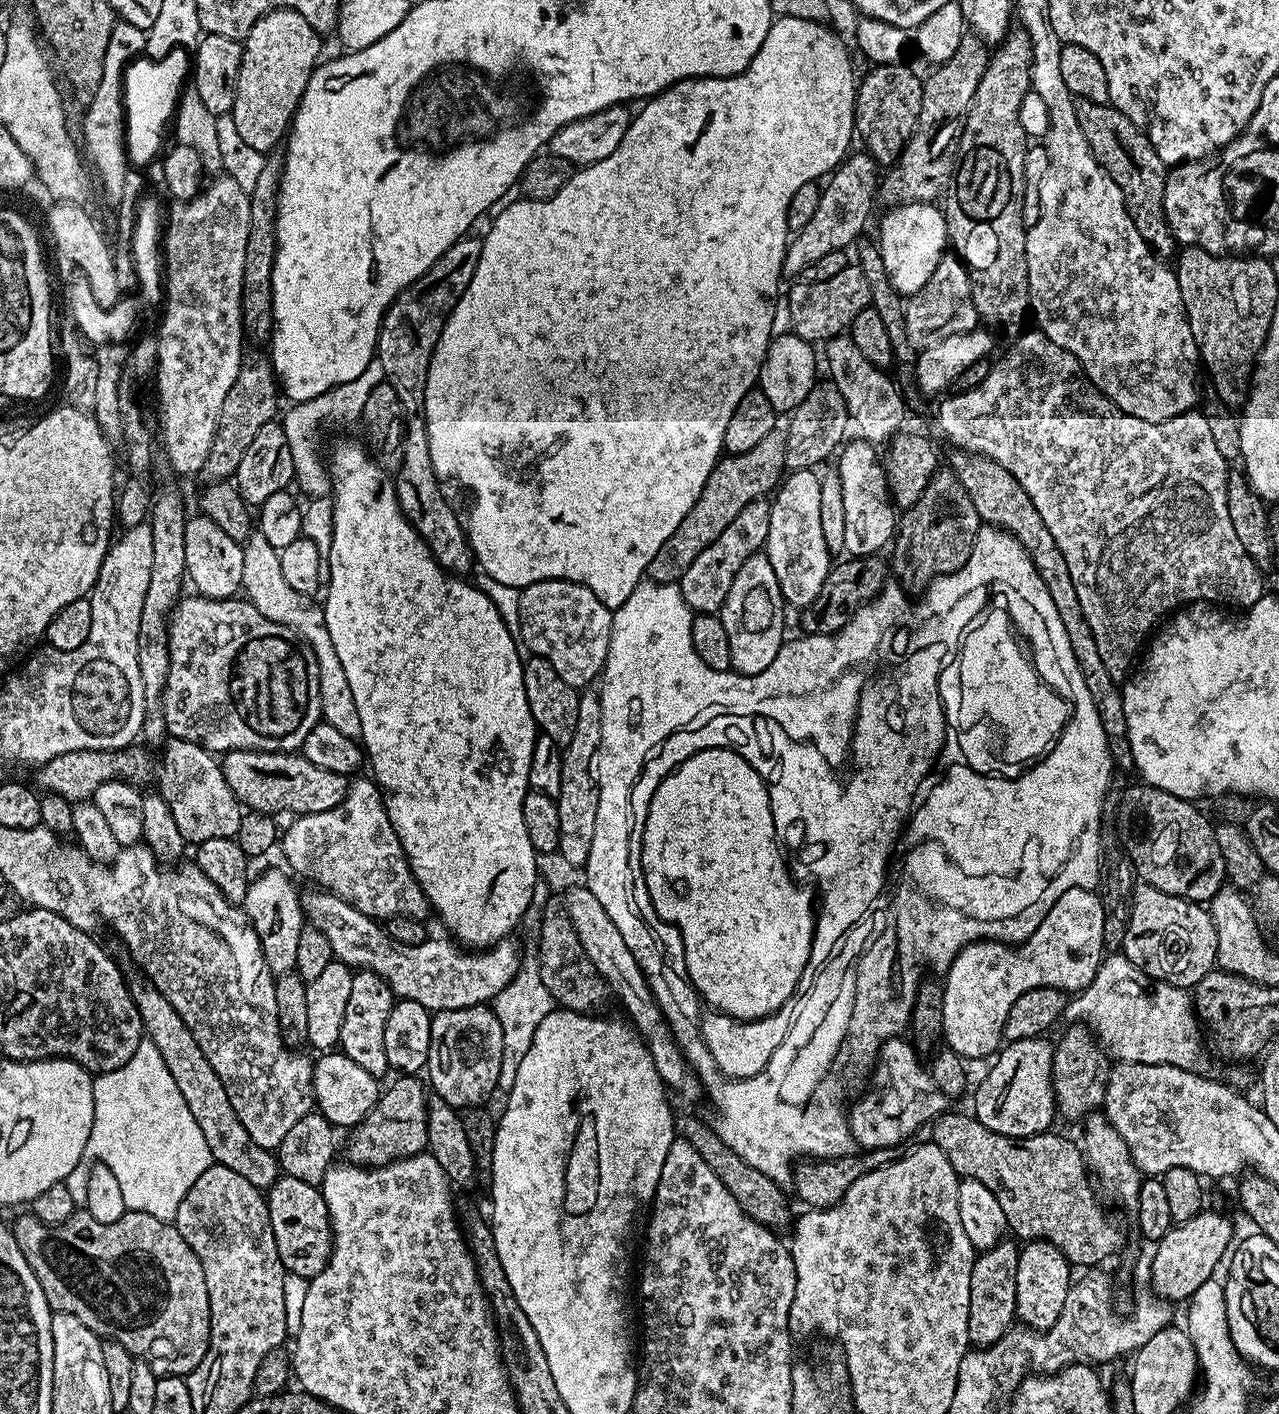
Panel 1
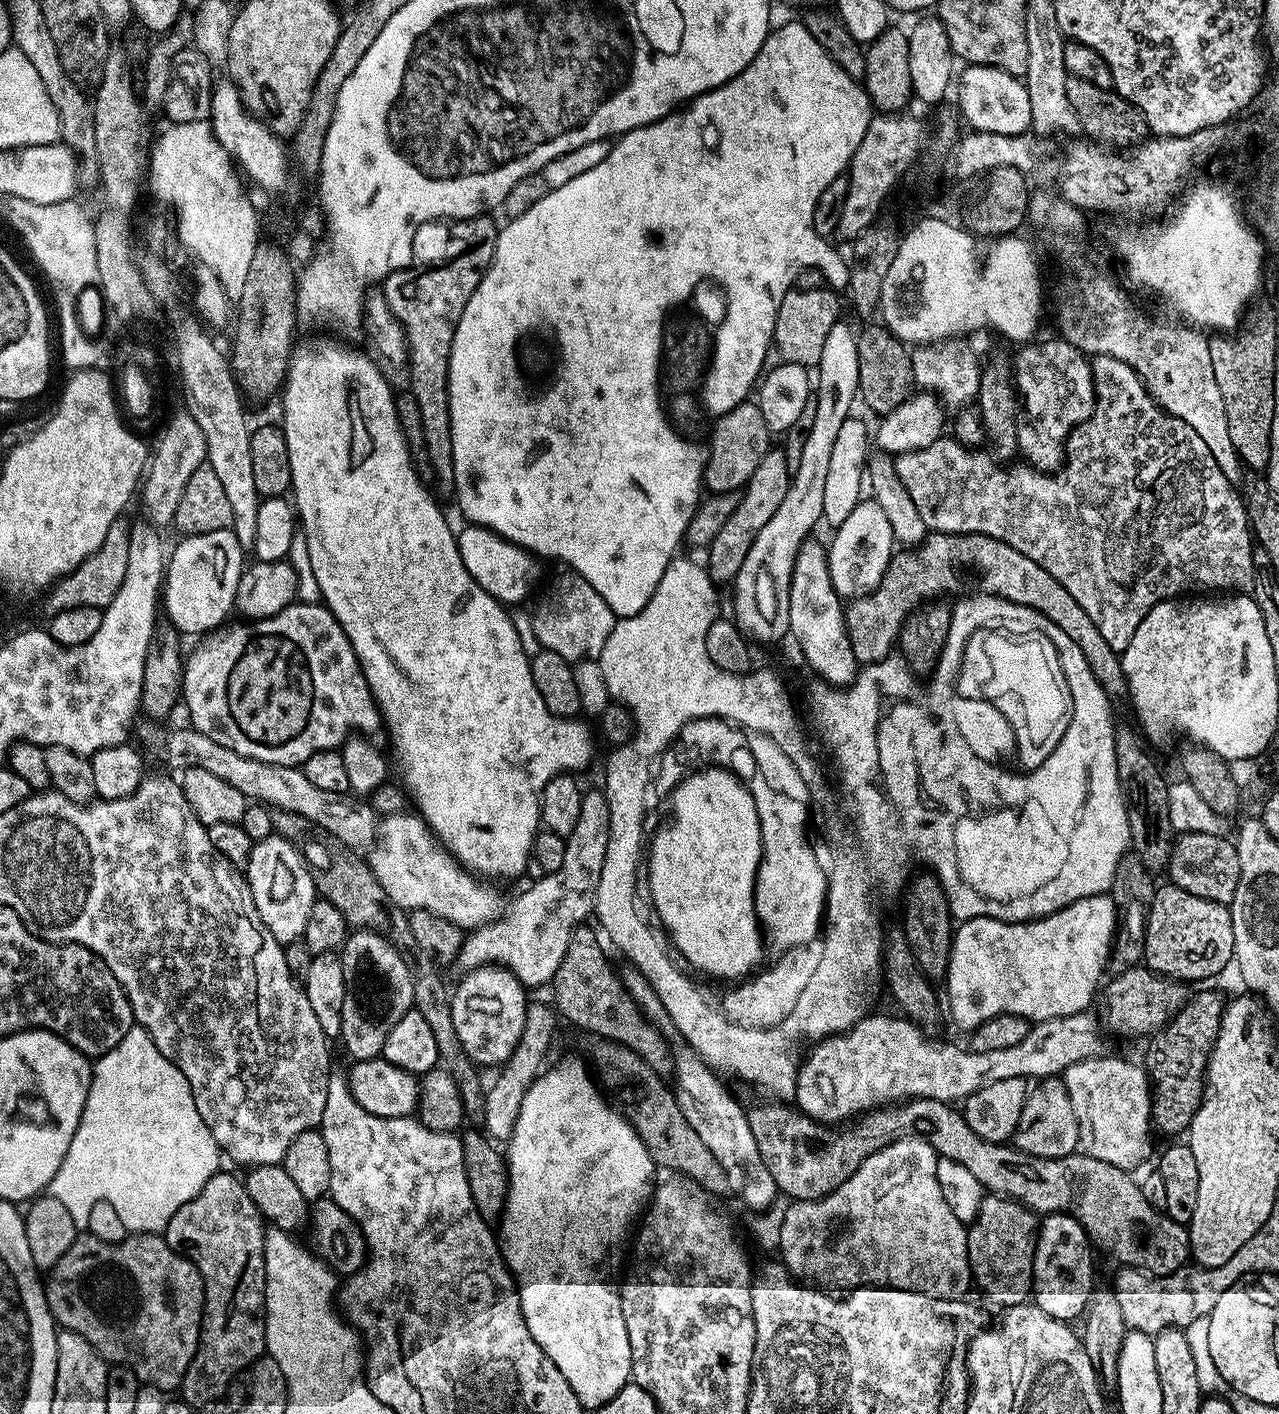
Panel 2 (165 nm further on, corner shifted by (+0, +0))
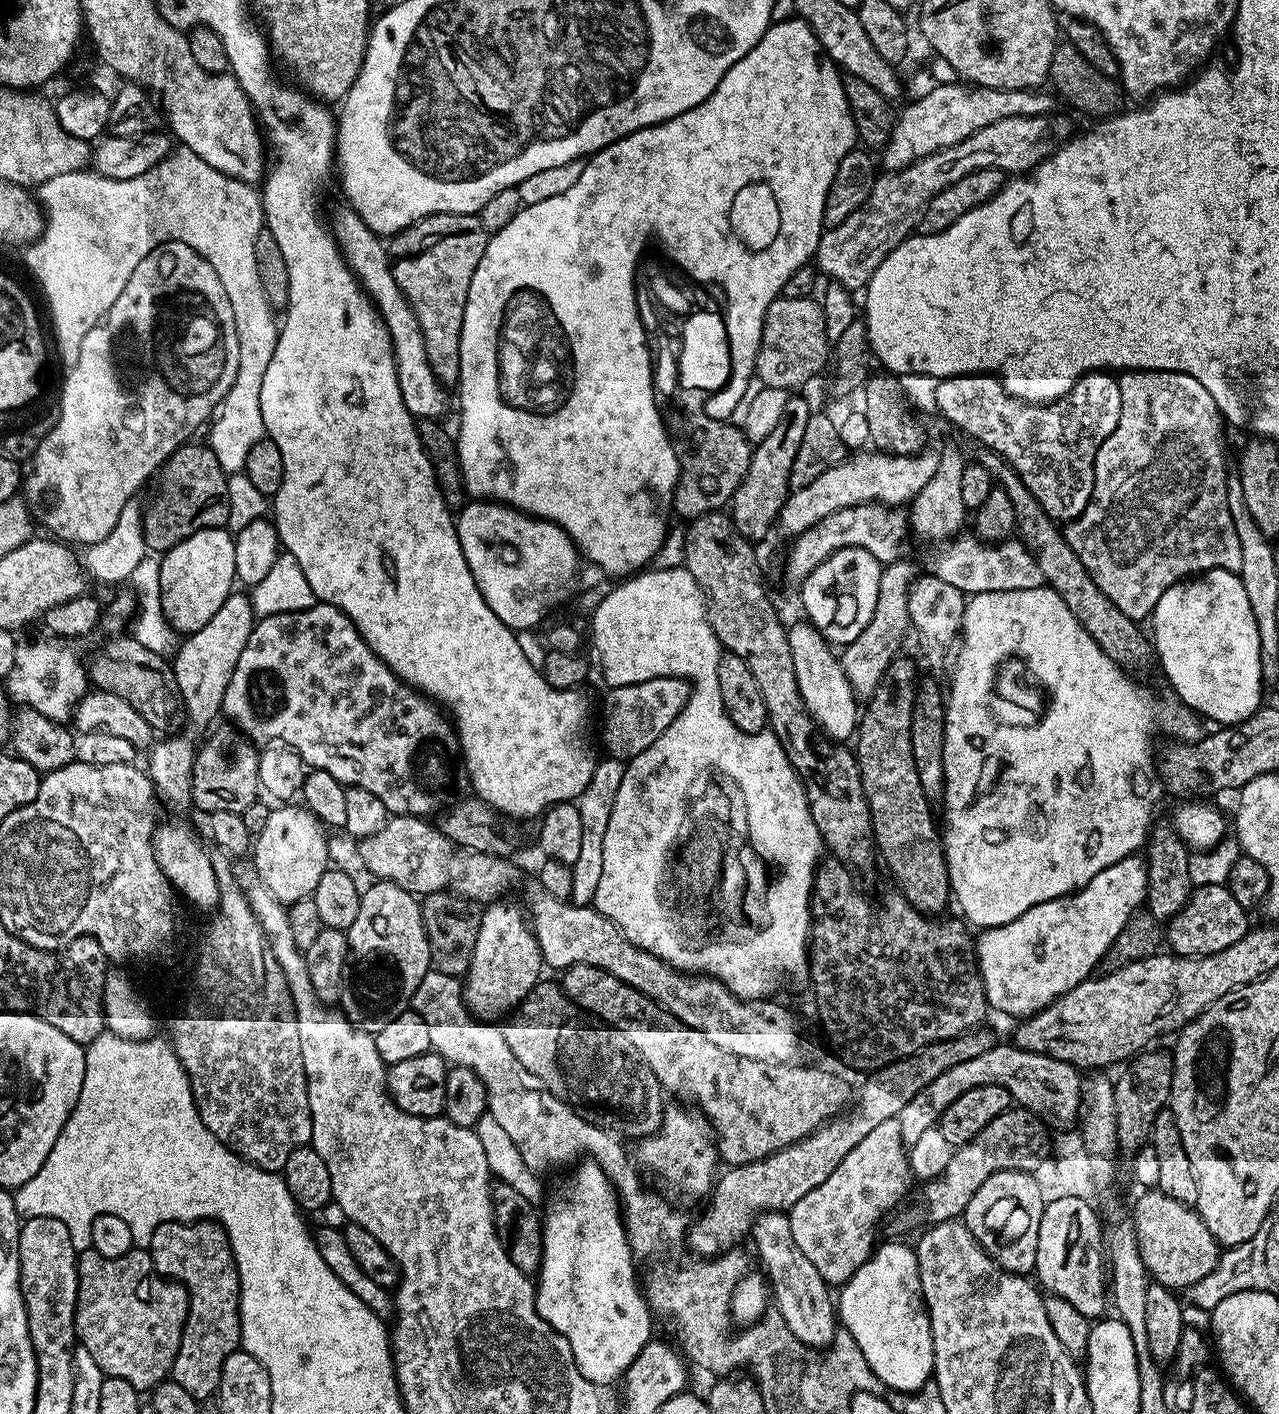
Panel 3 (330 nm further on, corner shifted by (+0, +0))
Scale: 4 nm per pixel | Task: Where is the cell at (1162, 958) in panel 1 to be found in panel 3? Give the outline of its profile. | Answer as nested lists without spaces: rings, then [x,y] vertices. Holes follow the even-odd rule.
[[[1223,884],[1202,885],[1193,891],[1186,906],[1166,924],[1166,944],[1177,956],[1209,956],[1234,946],[1250,927],[1249,913]]]

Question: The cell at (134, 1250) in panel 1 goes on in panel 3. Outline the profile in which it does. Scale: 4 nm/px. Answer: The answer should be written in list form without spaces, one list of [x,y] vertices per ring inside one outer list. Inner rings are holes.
[[[133,1247],[132,1251],[118,1258],[106,1258],[102,1254],[94,1251],[81,1252],[76,1257],[76,1273],[78,1274],[78,1294],[76,1295],[76,1339],[79,1347],[90,1350],[90,1355],[94,1358],[94,1362],[98,1362],[98,1366],[104,1371],[105,1376],[113,1376],[114,1378],[126,1378],[126,1382],[130,1382],[130,1386],[134,1386],[137,1392],[144,1394],[149,1390],[156,1388],[163,1380],[169,1379],[174,1366],[174,1358],[178,1354],[178,1346],[182,1342],[182,1330],[186,1322],[186,1314],[188,1313],[188,1292],[175,1280],[165,1280],[164,1277],[156,1273],[156,1267],[152,1261],[152,1253],[143,1247]]]

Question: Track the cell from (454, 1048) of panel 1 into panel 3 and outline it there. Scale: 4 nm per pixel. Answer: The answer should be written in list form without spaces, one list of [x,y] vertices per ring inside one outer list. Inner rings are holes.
[[[507,900],[491,901],[480,916],[477,945],[474,946],[474,957],[464,980],[465,1004],[474,1017],[485,1022],[499,1021],[519,1007],[522,1000],[533,991],[540,982],[541,970],[544,970],[541,948],[532,932],[531,925],[525,916],[523,907]]]

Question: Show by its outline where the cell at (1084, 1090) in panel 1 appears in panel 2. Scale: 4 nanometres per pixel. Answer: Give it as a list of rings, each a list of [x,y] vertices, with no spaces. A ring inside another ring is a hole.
[[[1043,1077],[1029,1089],[1024,1100],[1022,1115],[1012,1137],[1013,1147],[1032,1157],[1060,1158],[1073,1155],[1079,1147],[1079,1141],[1077,1119],[1074,1118],[1074,1108],[1063,1079]]]

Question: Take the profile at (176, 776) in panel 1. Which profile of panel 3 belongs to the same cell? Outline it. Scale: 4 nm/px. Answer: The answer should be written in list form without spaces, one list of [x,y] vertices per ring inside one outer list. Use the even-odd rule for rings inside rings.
[[[224,722],[221,728],[213,727],[208,741],[199,745],[192,762],[192,799],[204,814],[218,810],[242,813],[258,800],[262,789],[259,780],[260,752],[239,728]]]

